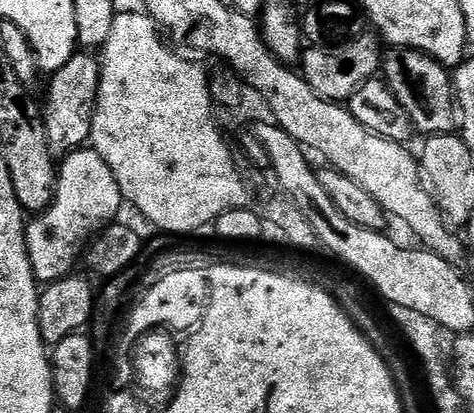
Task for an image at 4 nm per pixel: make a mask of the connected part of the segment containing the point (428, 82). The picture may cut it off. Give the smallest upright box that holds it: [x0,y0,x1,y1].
[380,47,456,134]

